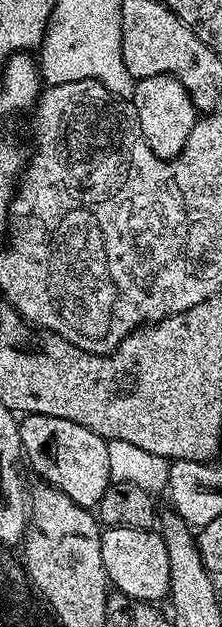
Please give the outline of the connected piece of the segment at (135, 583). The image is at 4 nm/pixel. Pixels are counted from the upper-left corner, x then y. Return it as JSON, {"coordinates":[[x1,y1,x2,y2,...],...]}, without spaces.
{"coordinates":[[136,528,103,529,100,556,109,585,117,593,134,598,137,602,158,604,170,593,170,569,168,568,168,548,161,533,154,530]]}

